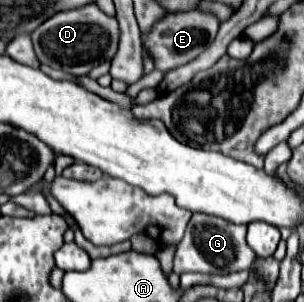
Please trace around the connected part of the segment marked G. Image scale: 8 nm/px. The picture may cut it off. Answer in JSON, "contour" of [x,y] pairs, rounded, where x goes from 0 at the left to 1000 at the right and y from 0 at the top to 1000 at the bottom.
{"contour":[[[635,709],[609,788],[589,801],[576,828],[569,894],[576,907],[602,901],[655,901],[655,907],[760,907],[786,894],[819,894],[845,854],[845,841],[806,801],[813,748],[786,748],[688,709]]]}

